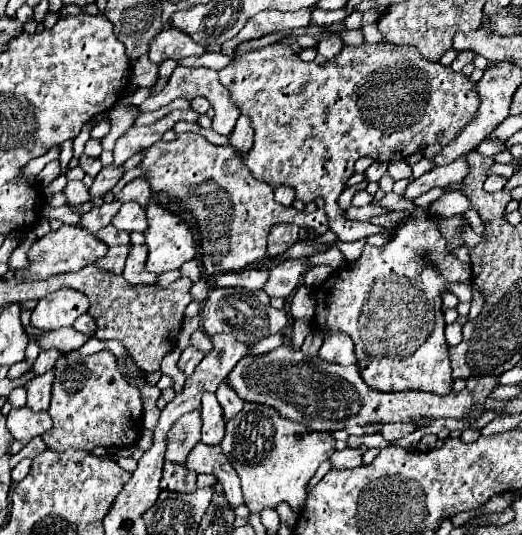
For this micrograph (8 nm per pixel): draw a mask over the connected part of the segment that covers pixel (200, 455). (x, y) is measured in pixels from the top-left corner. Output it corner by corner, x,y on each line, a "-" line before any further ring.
199,442
191,450
185,466
189,470
195,470
197,474
213,474
213,476
217,476
217,480
221,480
221,484
225,488
225,496
229,498
231,506
237,508
237,506
243,504
243,492
241,492
239,476
233,470
227,456
221,452
221,446
207,446
207,444

